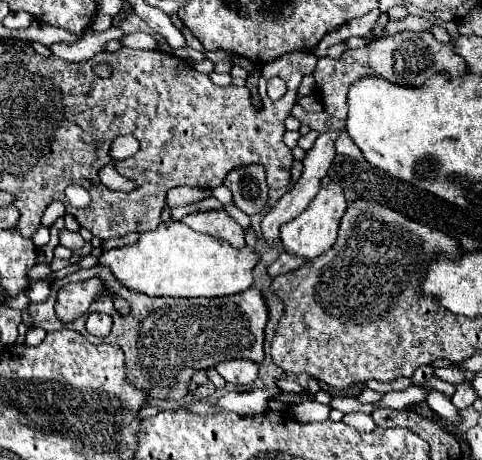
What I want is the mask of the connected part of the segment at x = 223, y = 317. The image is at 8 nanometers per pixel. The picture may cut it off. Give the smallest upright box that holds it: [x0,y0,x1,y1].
[27,263,267,401]

